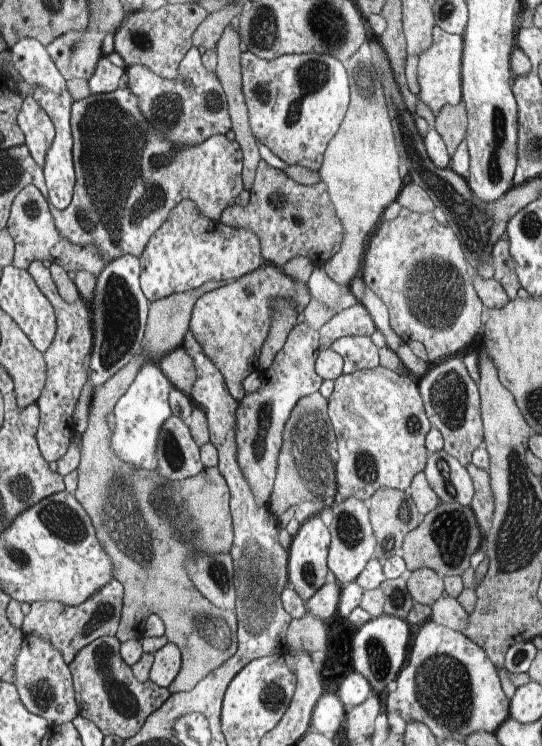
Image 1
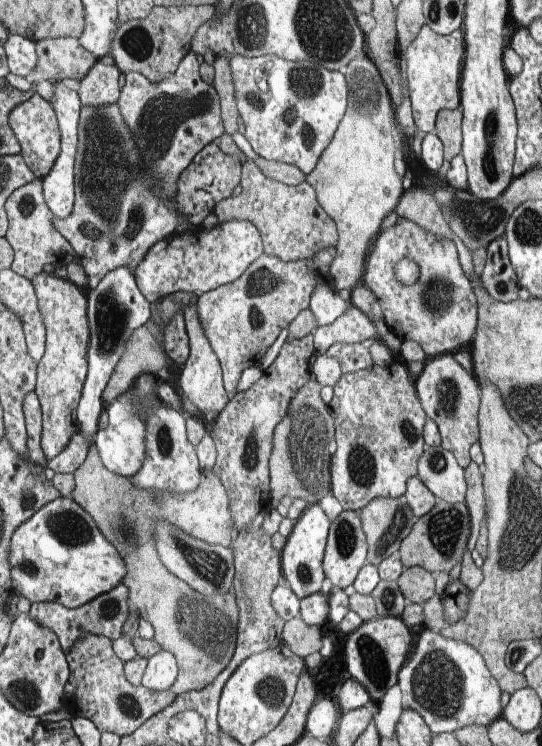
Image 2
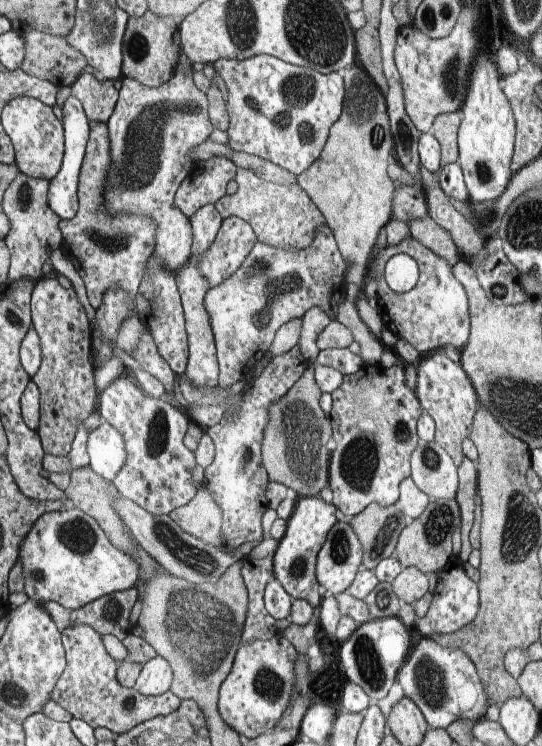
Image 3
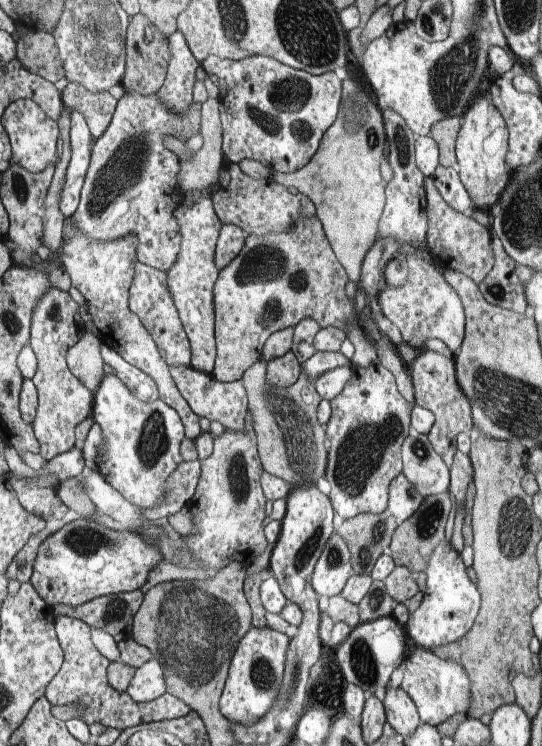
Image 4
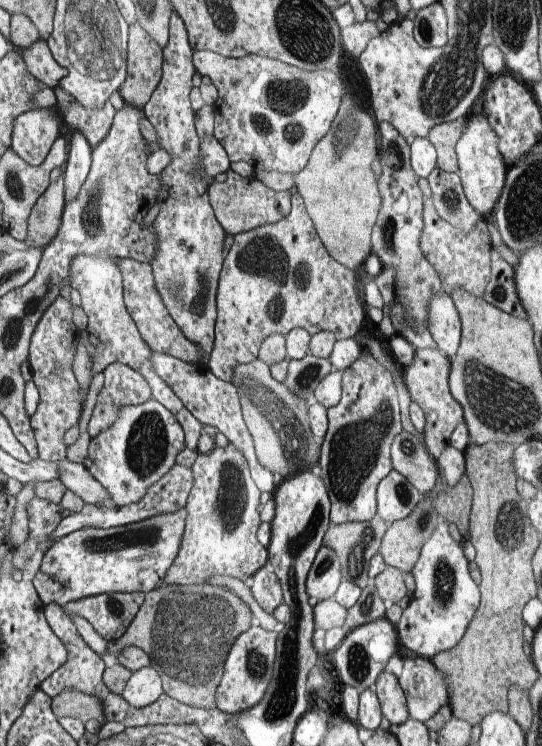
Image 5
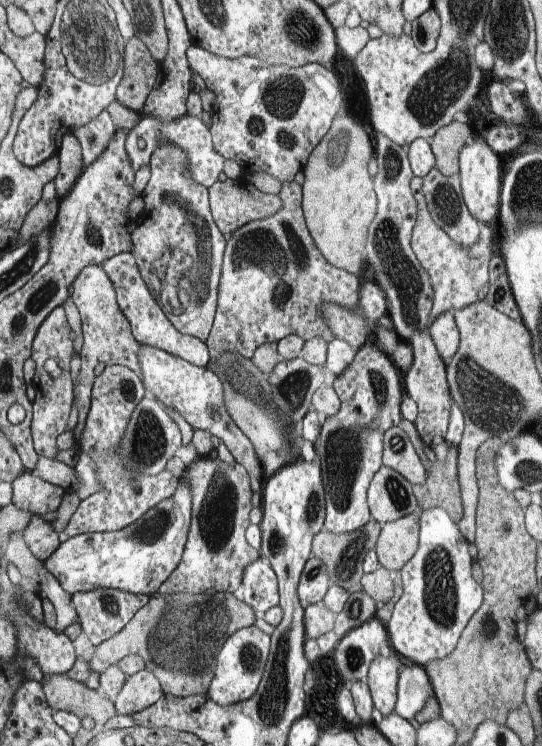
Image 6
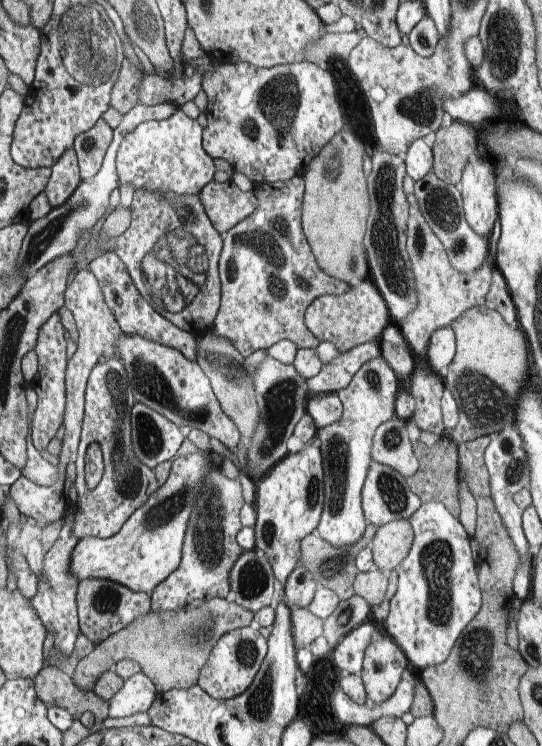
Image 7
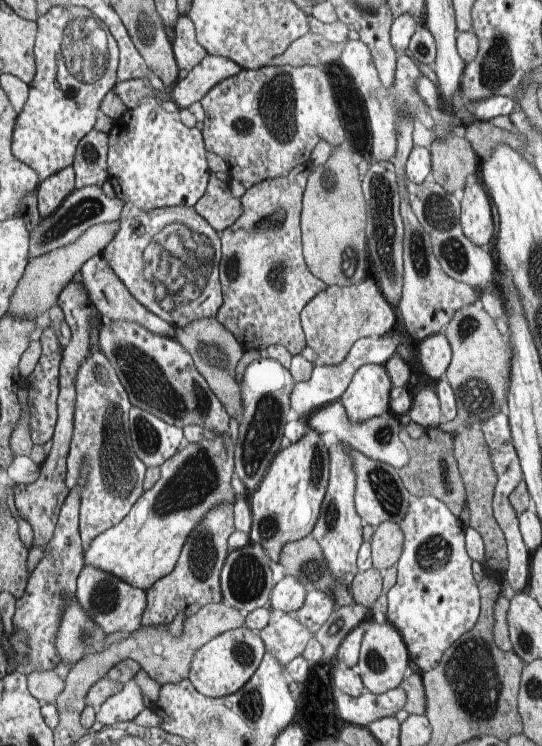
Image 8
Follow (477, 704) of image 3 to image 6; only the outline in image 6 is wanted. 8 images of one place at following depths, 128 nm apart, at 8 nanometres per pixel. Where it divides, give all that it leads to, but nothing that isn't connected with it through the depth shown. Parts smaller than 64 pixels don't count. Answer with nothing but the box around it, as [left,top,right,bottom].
[393,664,435,720]

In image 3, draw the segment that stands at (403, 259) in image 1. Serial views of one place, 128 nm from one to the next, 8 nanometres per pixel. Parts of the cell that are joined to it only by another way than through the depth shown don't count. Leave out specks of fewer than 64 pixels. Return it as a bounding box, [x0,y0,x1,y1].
[369,237,470,356]

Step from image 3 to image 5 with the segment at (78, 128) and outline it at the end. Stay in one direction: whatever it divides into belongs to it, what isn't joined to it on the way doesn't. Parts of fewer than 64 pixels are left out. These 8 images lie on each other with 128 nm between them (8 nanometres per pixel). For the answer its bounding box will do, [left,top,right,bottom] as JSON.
[64,132,91,202]

